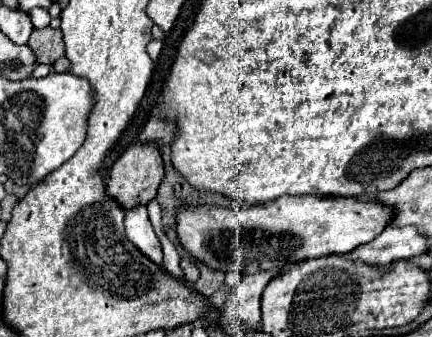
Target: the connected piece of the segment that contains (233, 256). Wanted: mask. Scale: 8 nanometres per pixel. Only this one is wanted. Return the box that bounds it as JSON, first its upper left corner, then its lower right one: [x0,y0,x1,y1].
[177,194,395,272]

